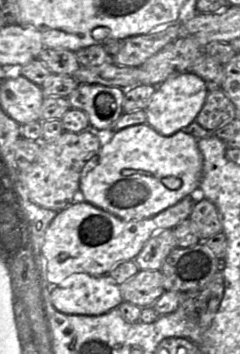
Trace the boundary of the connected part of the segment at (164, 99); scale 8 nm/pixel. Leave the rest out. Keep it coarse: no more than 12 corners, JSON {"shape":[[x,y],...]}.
{"shape":[[192,72],[156,86],[145,109],[170,136],[195,121],[208,90]]}

